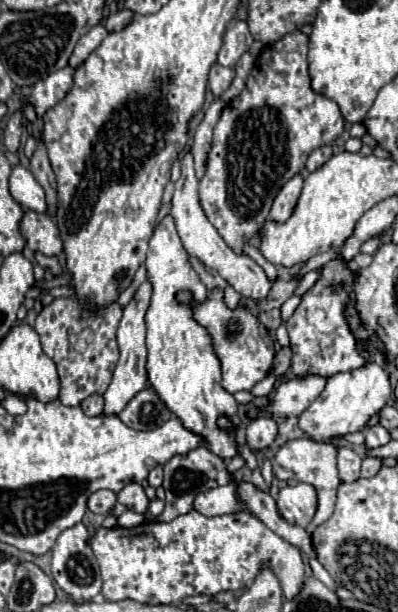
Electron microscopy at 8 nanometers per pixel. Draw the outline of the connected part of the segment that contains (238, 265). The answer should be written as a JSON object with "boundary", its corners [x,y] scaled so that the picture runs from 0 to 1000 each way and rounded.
{"boundary":[[[467,248],[457,258],[457,284],[442,297],[437,320],[432,320],[432,353],[442,363],[442,376],[452,382],[452,392],[477,418],[508,425],[523,438],[538,438],[588,474],[608,477],[613,484],[628,484],[638,490],[663,490],[668,480],[683,471],[683,461],[668,454],[663,441],[628,422],[628,418],[598,418],[573,405],[573,399],[548,386],[543,373],[523,363],[503,330],[497,330],[497,291],[487,288],[487,265],[482,248]]]}

